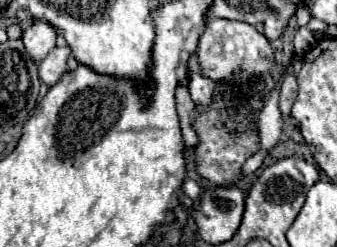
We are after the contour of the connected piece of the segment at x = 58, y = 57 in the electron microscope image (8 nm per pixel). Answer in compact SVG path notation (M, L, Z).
M64 45L64 47L54 47L48 55L48 59L44 59L44 63L38 65L38 75L40 79L46 83L46 85L56 85L62 75L66 73L66 61L70 57L70 47Z

